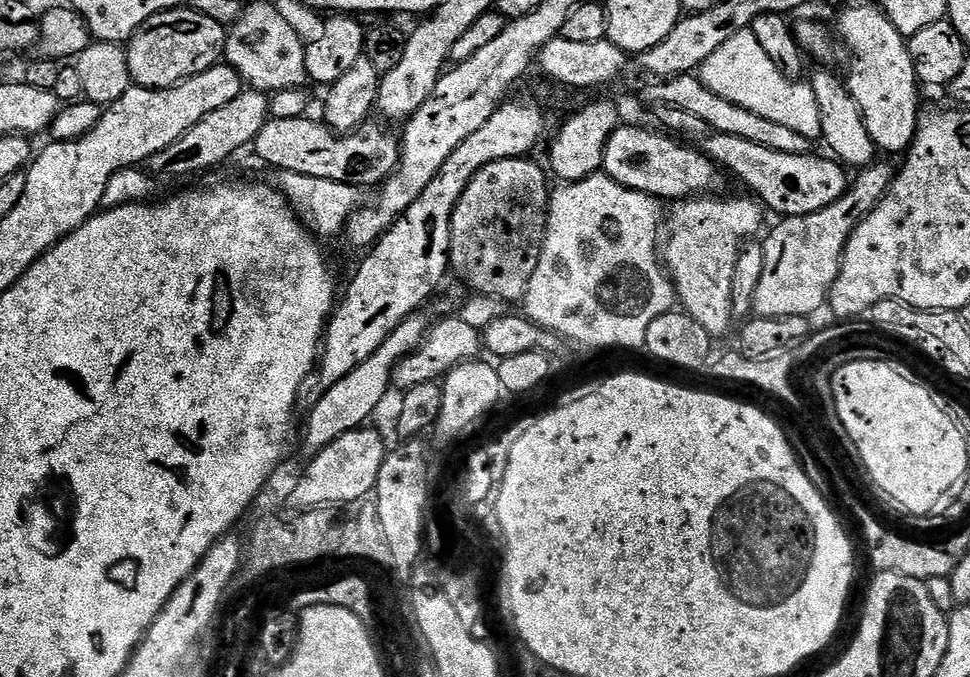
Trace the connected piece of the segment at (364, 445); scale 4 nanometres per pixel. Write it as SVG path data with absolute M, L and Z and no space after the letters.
M364 426L339 436L311 459L304 474L295 484L289 504L295 511L308 511L311 508L348 506L368 495L375 489L379 472L387 455L381 436L370 426Z

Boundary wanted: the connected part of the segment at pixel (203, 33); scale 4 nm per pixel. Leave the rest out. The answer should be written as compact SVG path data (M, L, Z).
M191 6L169 8L151 16L126 44L131 83L142 88L172 88L210 70L221 63L225 35L225 25L198 14Z

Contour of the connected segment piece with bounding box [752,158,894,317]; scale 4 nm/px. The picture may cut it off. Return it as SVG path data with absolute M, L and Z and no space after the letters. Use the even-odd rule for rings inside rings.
M883 159L859 169L838 202L814 214L786 216L779 221L780 225L763 241L766 263L762 266L758 290L754 290L755 315L811 317L812 312L827 305L828 291L834 286L834 278L838 278L840 259L850 234L892 185L894 168Z

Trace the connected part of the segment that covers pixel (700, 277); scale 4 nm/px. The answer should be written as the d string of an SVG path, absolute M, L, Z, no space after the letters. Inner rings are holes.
M709 194L679 201L668 224L672 231L668 245L662 248L662 260L679 303L684 303L683 311L714 338L720 338L728 327L733 327L730 282L734 282L734 262L738 262L746 238L755 237L752 235L766 217L765 209L755 199L745 196L719 200L719 195Z

